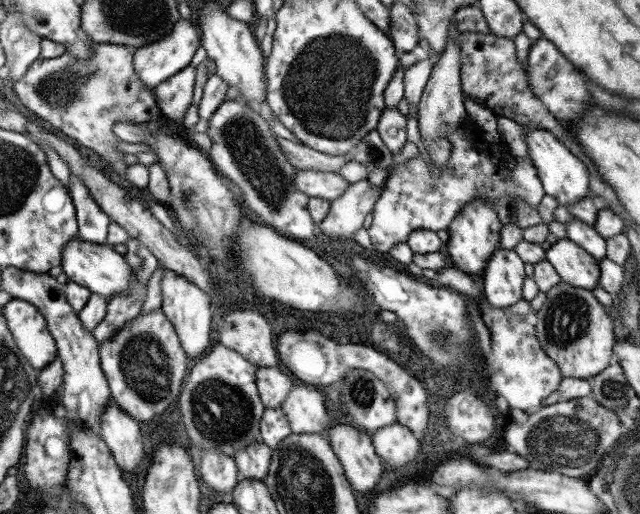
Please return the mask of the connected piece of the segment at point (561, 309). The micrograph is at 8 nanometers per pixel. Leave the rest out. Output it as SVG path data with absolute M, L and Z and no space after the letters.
M563 281L549 289L545 296L541 308L536 312L537 321L534 325L539 346L550 359L553 359L563 377L577 377L586 380L587 377L601 372L614 360L612 346L615 336L607 308L594 297L592 291L579 289Z

